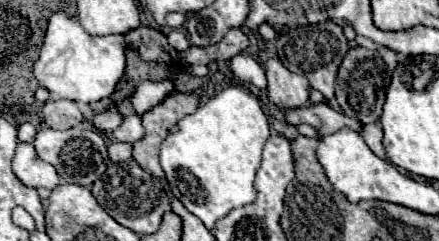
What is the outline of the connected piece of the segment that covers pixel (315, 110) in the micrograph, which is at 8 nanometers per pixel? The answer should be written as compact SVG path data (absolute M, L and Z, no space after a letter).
M308 104L308 106L302 106L302 108L290 108L290 110L284 110L284 120L292 126L298 126L298 124L310 124L314 128L318 128L322 134L334 134L342 128L352 128L352 130L360 130L360 122L342 114L342 112L336 112L332 110L328 104Z

